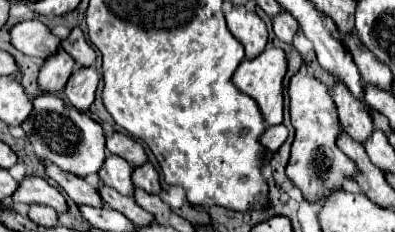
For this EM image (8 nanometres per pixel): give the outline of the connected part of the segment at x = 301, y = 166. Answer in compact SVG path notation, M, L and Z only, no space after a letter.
M302 68L296 76L292 76L288 96L290 96L290 120L296 130L296 136L290 148L286 176L294 182L294 186L302 190L304 200L316 202L320 198L326 198L334 190L342 190L342 180L354 178L358 174L358 168L336 146L342 126L338 122L336 106L326 86L318 82L314 76L308 76L306 68Z

